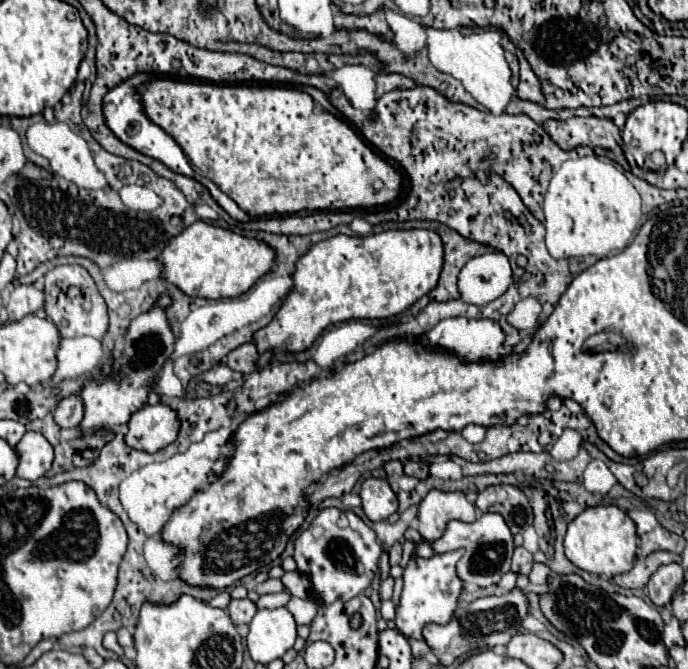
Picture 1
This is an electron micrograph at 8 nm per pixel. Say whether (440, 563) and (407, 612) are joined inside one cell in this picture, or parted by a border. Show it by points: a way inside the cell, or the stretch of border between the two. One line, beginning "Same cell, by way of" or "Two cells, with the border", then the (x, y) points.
Same cell, by way of (424, 587), (408, 610)

